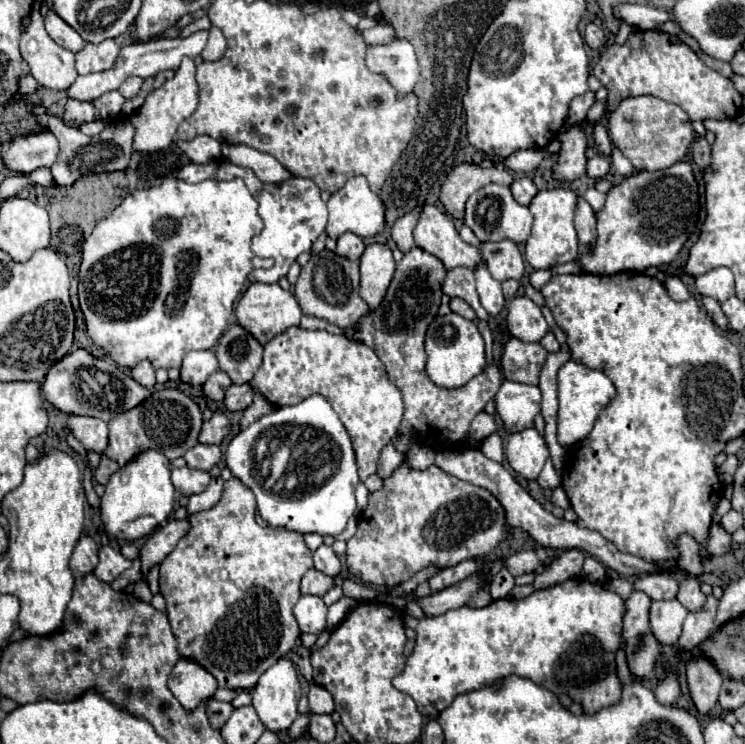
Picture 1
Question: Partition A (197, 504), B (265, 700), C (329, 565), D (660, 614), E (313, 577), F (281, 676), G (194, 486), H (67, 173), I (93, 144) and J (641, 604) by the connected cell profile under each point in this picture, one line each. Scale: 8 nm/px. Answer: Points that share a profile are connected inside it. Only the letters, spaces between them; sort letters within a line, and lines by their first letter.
A
B F
C
D
E
G
H I
J

